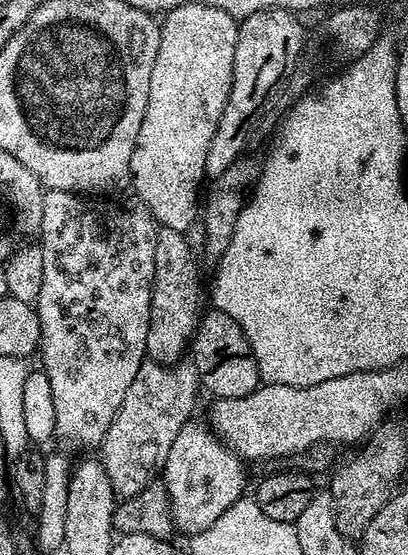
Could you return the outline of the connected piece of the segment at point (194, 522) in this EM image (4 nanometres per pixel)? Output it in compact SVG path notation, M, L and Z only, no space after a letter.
M193 418L182 426L162 465L162 483L172 502L172 522L175 531L185 538L214 526L214 522L245 495L245 461L217 440L207 423L199 424L198 420Z

